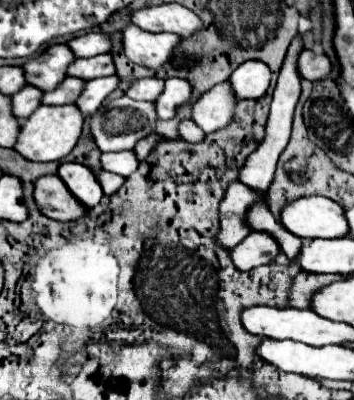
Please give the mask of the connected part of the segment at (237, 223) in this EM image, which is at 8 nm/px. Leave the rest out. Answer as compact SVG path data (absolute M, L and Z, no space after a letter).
M234 181L220 203L220 233L218 241L232 249L236 247L246 235L252 233L250 225L246 223L246 215L250 207L260 199L264 193L256 193L256 189L248 189L248 185L240 185L240 181Z

